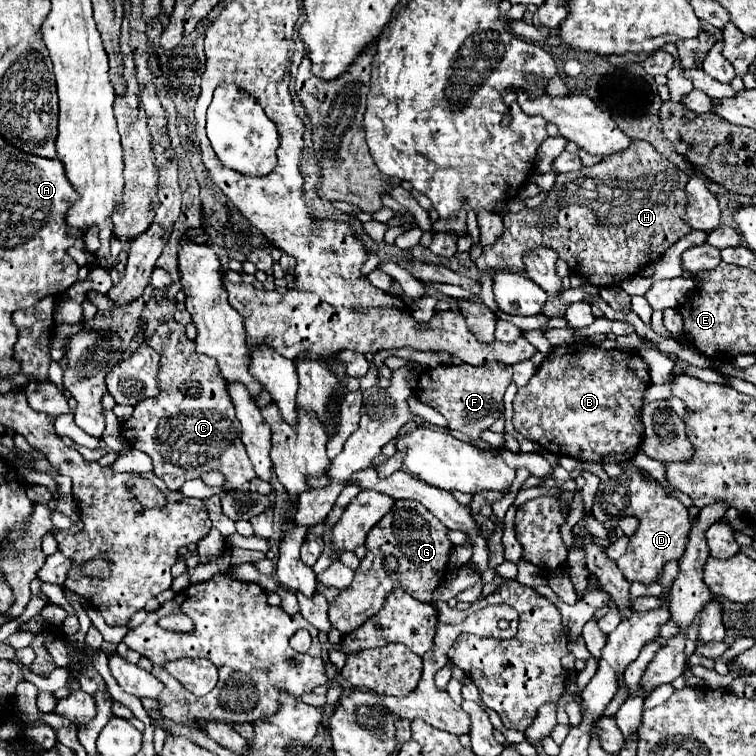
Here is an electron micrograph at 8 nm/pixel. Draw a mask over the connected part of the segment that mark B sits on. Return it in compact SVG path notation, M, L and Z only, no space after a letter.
M587 343L561 345L547 355L529 383L519 387L513 401L513 425L549 453L619 465L639 449L643 423L637 417L649 381L649 367L635 351L625 353Z

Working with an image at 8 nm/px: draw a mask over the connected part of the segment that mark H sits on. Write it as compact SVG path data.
M633 141L625 151L613 153L593 167L583 167L571 173L559 173L549 197L535 209L521 209L517 213L507 213L503 217L505 231L493 247L485 247L483 255L477 259L481 271L511 271L525 273L523 257L537 247L549 247L557 251L559 259L569 265L571 275L579 275L583 281L595 287L621 285L623 281L635 277L643 267L653 265L677 239L691 233L685 225L687 193L685 185L689 175L665 159L645 141Z

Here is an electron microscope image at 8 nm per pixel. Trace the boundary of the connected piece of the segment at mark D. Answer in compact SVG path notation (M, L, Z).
M645 483L643 489L635 489L635 497L641 497L641 511L639 511L639 529L633 533L629 541L627 553L617 559L617 567L629 583L657 583L663 573L665 563L675 561L685 551L689 541L689 511L683 503L669 497L661 485Z

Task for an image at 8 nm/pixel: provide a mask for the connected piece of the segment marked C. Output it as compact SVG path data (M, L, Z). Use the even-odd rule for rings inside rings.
M167 321L151 335L149 345L159 351L159 395L141 401L133 415L121 423L121 435L133 449L153 459L155 475L177 491L185 481L197 479L207 471L219 471L225 477L225 491L235 491L255 477L245 445L239 437L239 421L229 397L225 379L211 357L195 353L193 341L187 339L185 327Z

